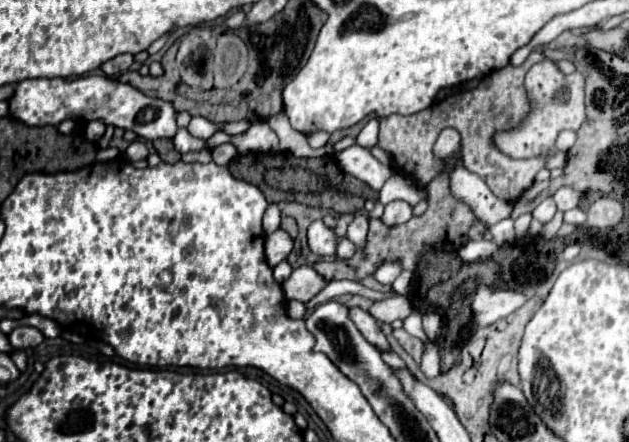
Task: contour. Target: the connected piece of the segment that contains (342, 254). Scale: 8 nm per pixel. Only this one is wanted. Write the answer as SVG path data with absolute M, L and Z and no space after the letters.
M341 239L337 247L337 259L351 259L355 255L355 245L349 239Z

